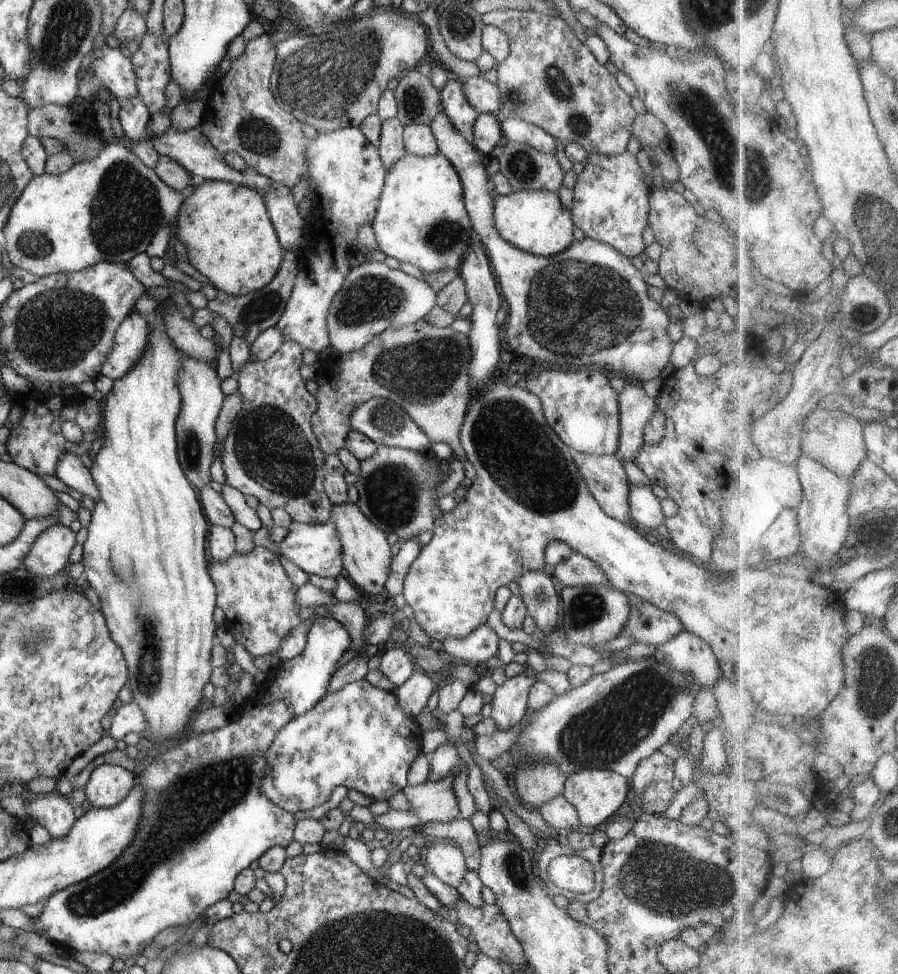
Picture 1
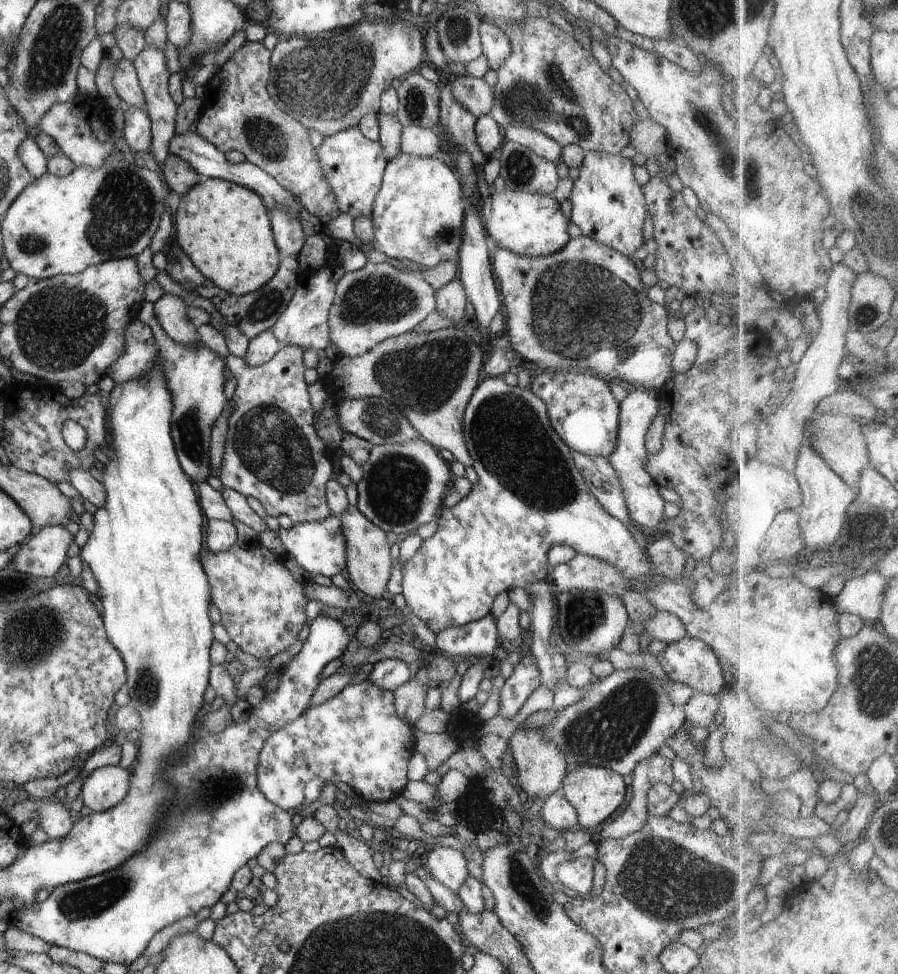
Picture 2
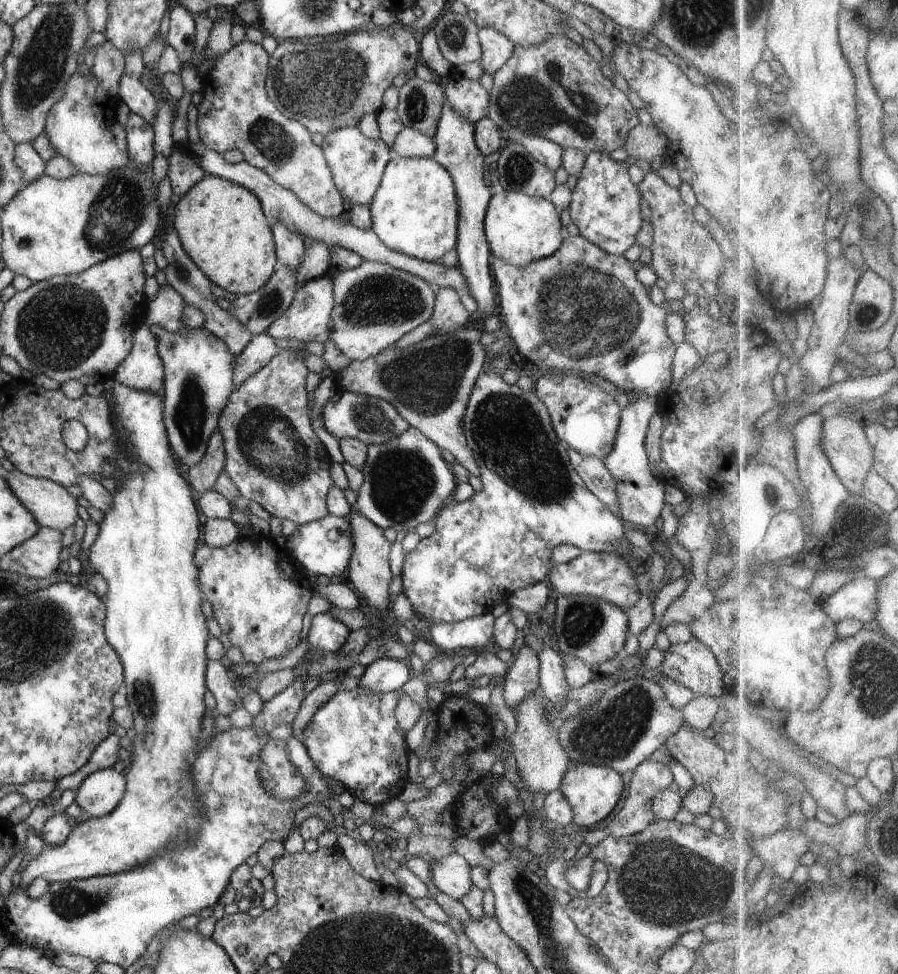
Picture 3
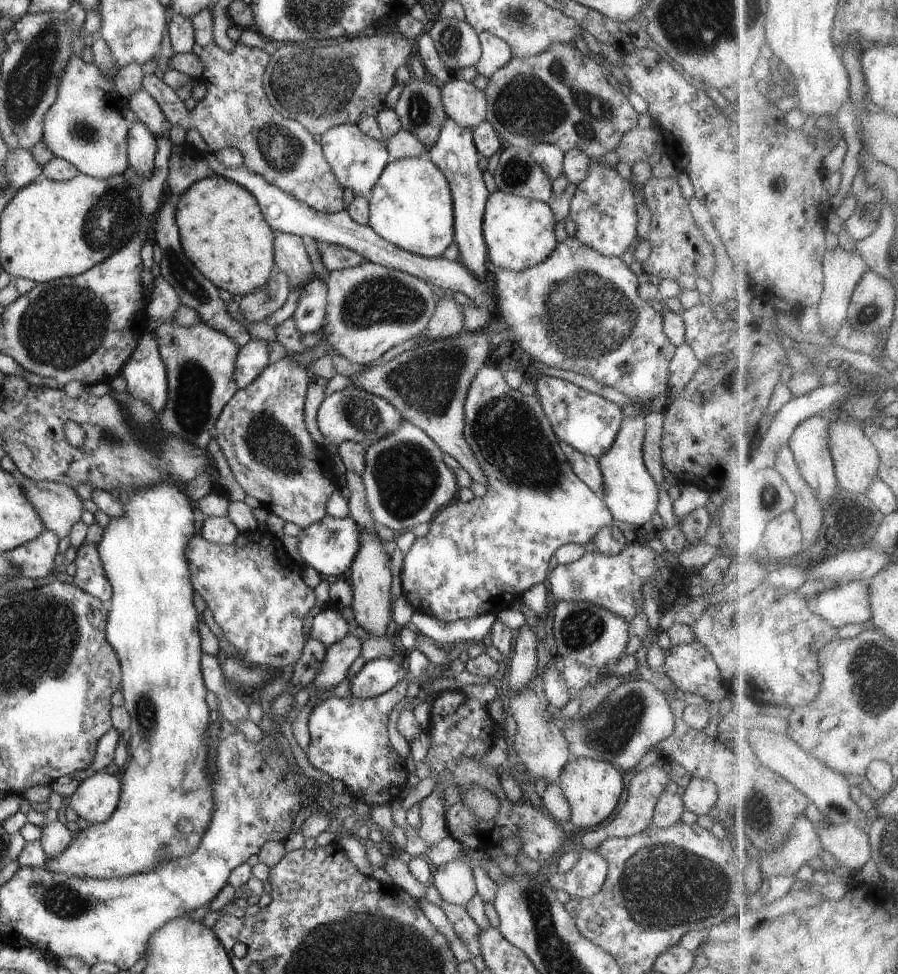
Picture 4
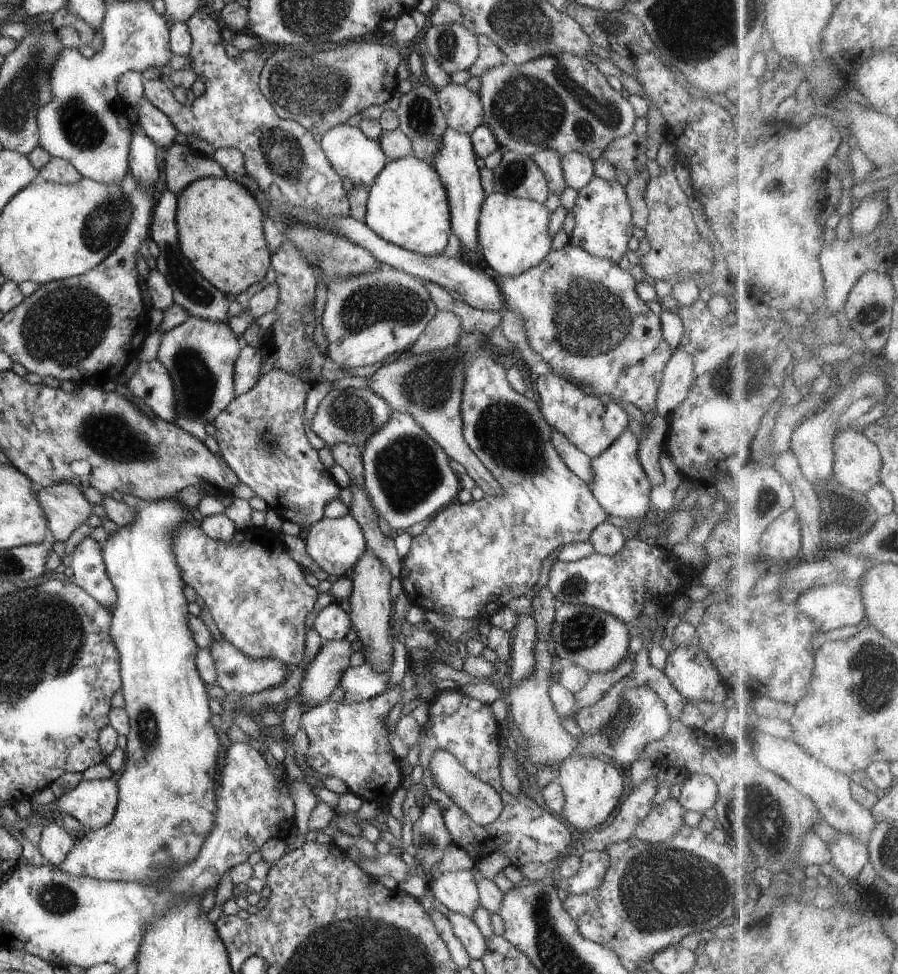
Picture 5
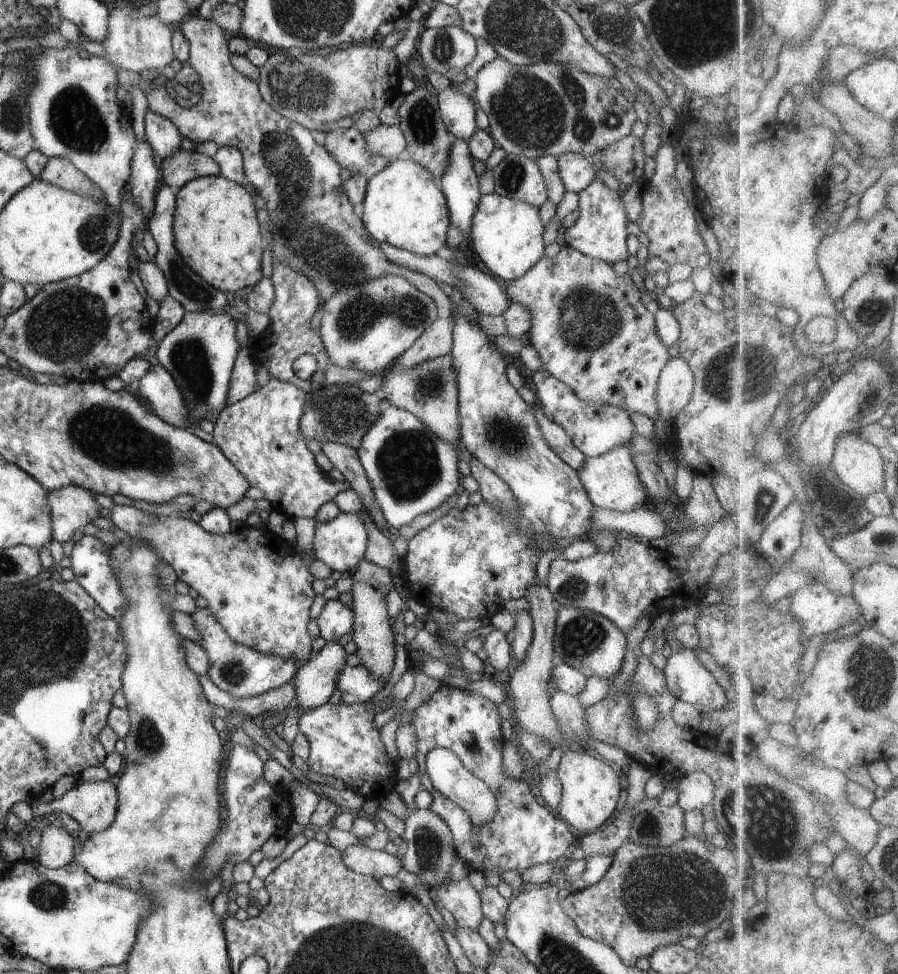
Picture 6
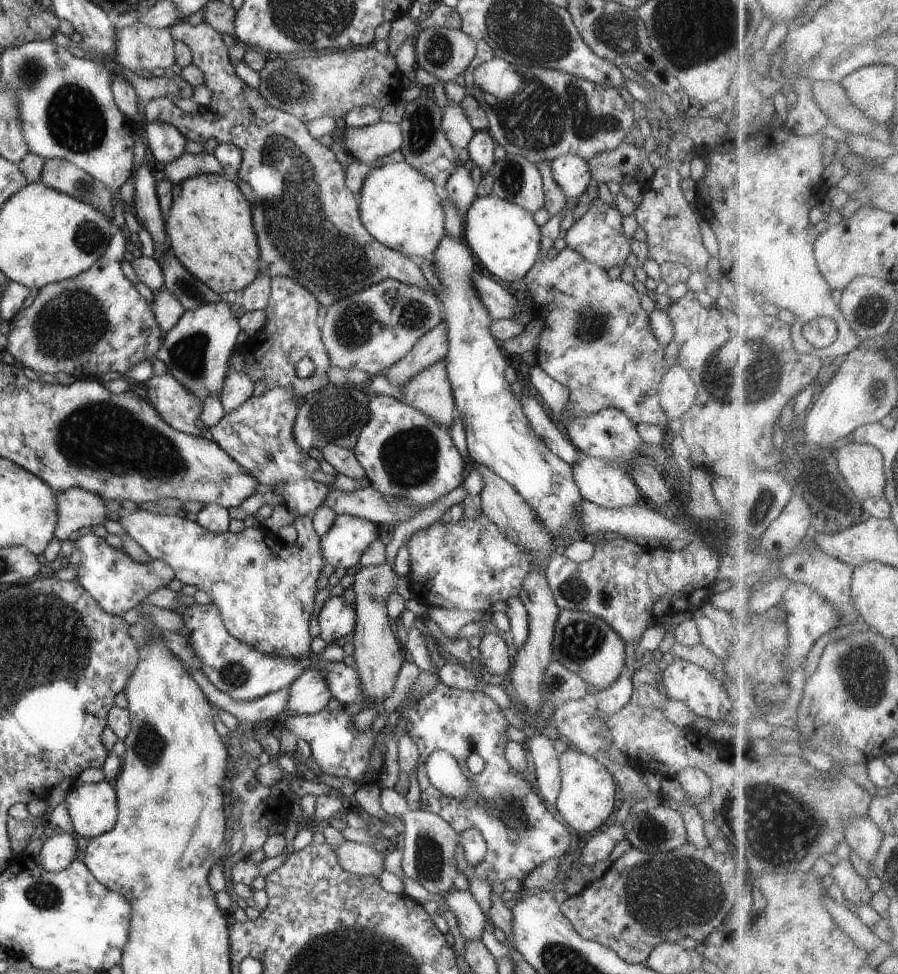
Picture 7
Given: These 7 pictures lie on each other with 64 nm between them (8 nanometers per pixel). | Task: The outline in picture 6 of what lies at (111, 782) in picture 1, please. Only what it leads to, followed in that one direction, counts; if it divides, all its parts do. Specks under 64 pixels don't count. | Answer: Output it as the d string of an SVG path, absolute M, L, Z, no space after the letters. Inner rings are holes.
M80 779L77 785L66 792L62 798L51 800L49 803L34 800L31 804L36 819L43 822L52 820L54 815L60 815L62 812L70 814L81 827L82 836L87 836L92 834L92 832L106 830L116 818L117 806L118 797L116 785L107 780L90 782Z

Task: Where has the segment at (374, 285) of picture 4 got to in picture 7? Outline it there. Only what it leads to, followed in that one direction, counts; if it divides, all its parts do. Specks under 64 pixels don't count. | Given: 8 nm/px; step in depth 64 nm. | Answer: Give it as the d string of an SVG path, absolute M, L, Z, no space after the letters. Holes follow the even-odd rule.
M385 279L380 283L356 292L344 300L335 301L327 309L326 316L321 319L319 330L325 350L329 355L331 366L342 369L357 369L370 377L384 374L396 362L406 357L414 344L433 327L440 319L440 302L431 286L428 289L400 283L393 279Z

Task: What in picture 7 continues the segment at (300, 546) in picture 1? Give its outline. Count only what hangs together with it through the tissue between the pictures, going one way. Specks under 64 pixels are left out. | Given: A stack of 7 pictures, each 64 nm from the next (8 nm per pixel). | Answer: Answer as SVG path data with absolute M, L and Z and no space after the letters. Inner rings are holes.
M337 515L330 529L319 538L323 560L347 572L355 571L359 567L362 554L368 546L379 537L387 536L385 530L371 521L354 517L353 515Z

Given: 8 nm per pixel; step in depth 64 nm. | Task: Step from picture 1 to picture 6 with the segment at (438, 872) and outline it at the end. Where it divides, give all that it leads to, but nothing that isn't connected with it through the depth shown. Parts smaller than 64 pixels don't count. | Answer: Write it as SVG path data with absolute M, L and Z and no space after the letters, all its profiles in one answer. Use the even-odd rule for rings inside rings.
M448 877L432 895L437 904L442 905L454 916L457 926L478 930L484 918L481 898L468 877L458 878L458 880Z

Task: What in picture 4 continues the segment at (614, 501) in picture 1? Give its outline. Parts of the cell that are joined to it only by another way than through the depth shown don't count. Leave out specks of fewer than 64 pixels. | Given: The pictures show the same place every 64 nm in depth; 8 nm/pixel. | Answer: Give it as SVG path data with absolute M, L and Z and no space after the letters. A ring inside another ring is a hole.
M559 441L558 444L560 445L560 450L564 452L568 464L571 465L574 474L582 480L584 484L587 484L599 497L604 496L604 476L602 476L598 459L574 450L574 448L572 448L570 444L566 444L566 442Z

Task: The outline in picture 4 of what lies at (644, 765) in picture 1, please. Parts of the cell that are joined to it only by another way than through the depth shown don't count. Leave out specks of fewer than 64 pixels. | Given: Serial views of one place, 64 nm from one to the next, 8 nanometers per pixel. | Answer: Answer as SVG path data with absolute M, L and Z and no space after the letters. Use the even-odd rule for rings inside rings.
M662 765L658 767L648 766L641 772L637 772L630 780L628 798L626 798L624 806L618 810L618 814L616 814L608 824L604 824L602 828L596 828L596 830L587 829L576 834L580 849L596 851L598 846L600 846L604 840L608 840L608 838L628 838L641 833L644 831L644 828L648 828L650 822L652 822L652 816L654 816L658 797L663 793L664 788L666 788L666 785L669 783L668 774L661 768Z

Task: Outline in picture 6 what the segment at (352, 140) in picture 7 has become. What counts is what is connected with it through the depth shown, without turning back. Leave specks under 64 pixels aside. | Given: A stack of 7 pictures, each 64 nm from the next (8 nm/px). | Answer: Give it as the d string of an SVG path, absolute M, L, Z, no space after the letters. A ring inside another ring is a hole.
M380 124L376 130L372 130L368 134L362 134L362 136L364 136L364 140L368 144L368 150L372 154L399 158L406 153L406 138L404 138L399 126Z

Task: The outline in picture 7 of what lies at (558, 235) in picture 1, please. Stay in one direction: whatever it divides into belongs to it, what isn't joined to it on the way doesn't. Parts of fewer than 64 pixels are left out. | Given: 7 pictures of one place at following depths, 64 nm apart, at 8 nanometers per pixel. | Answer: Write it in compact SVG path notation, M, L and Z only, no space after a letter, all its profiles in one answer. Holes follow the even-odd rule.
M494 194L478 197L469 212L464 215L463 235L468 248L472 250L486 268L487 274L492 274L504 282L522 280L536 260L540 252L540 227L532 217L533 213L516 206L508 200L501 200Z

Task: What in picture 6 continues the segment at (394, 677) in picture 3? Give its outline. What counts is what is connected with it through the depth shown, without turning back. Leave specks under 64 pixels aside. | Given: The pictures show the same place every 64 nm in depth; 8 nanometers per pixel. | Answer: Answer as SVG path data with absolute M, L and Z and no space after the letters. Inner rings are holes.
M364 666L340 668L337 678L337 689L340 691L342 703L349 705L362 703L382 690L384 682L376 680Z

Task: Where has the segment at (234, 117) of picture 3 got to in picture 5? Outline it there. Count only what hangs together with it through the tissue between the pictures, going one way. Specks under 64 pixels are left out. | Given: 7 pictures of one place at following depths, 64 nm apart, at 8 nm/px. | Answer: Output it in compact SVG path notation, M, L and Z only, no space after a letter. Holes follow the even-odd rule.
M206 4L202 5L187 21L186 26L190 30L192 37L192 46L190 48L190 66L197 74L197 77L204 82L205 91L200 97L196 97L193 104L187 107L180 104L172 95L173 88L168 83L161 80L143 79L144 97L150 100L162 114L168 116L177 132L182 132L185 136L194 134L214 148L232 147L242 152L245 160L245 172L254 180L262 190L270 188L274 184L282 192L284 202L288 202L294 210L302 212L314 212L316 216L322 218L338 218L338 216L351 216L349 200L346 191L342 185L342 179L334 166L330 164L321 143L314 139L313 133L301 124L290 119L280 118L276 114L275 108L268 99L265 99L260 92L259 80L264 66L264 56L256 54L254 51L240 51L238 58L232 60L226 54L224 48L225 41L222 39L224 27L217 20L217 17L211 13Z

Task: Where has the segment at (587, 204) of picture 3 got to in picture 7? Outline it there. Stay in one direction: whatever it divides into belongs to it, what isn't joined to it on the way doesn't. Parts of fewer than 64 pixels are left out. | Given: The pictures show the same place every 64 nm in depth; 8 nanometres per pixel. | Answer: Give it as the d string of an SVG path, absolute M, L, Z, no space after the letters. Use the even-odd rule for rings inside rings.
M596 194L590 200L590 208L579 220L576 220L572 226L562 234L567 247L572 252L578 252L584 260L604 268L609 271L610 268L619 267L625 270L625 260L630 254L630 243L624 237L622 230L622 213L616 210L612 204L605 204L600 200L599 194Z

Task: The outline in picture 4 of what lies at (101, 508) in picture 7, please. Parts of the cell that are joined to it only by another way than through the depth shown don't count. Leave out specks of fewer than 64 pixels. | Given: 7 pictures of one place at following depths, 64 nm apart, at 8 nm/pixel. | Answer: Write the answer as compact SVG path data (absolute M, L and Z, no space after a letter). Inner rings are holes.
M16 472L24 496L38 512L40 520L49 531L54 532L60 540L68 537L72 526L79 522L84 512L82 498L74 487L55 482L34 482Z

